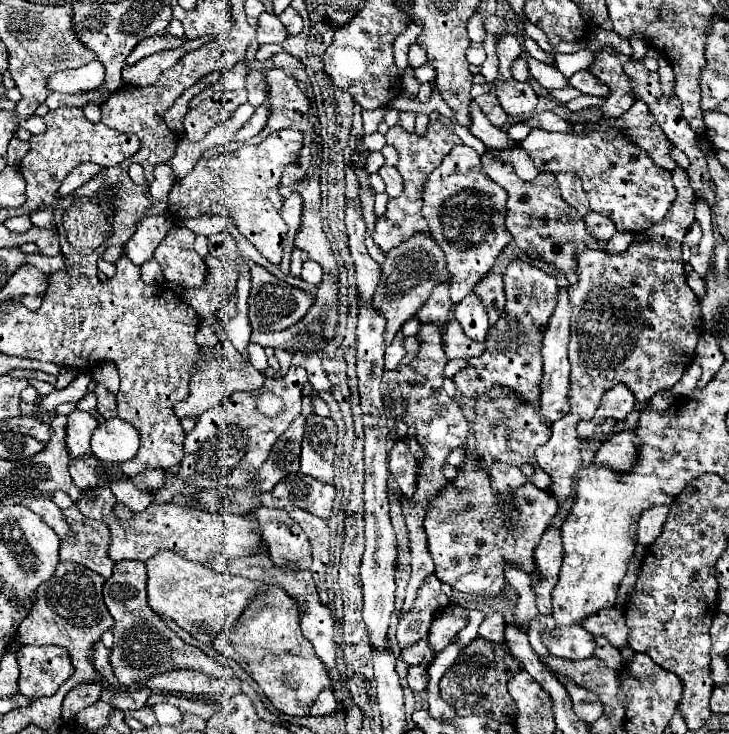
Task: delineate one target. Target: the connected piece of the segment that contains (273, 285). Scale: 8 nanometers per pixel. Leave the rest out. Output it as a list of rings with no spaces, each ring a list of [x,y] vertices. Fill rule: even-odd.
[[[248,261],[250,265],[250,275],[252,275],[251,291],[249,296],[249,321],[253,330],[258,331],[284,331],[298,323],[310,309],[314,297],[284,283],[278,277],[272,277],[264,267]],[[264,308],[264,309],[262,309]],[[268,311],[268,314],[267,314]]]

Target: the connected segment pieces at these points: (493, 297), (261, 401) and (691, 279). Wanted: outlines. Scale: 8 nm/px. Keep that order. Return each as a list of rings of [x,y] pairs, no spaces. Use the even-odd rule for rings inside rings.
[[[488,271],[488,275],[474,287],[474,293],[486,303],[486,311],[490,317],[490,325],[496,323],[504,309],[504,287],[502,275],[496,271]]]
[[[256,391],[258,395],[258,409],[268,415],[268,417],[274,417],[282,411],[282,399],[276,397],[276,395],[270,395],[270,393],[264,393],[264,391]]]
[[[686,273],[686,279],[688,279],[688,285],[692,287],[692,291],[698,295],[698,299],[704,297],[704,281],[696,275],[696,273]]]

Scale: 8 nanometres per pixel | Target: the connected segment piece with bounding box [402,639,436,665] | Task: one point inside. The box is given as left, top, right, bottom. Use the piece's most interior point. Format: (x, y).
(418, 654)

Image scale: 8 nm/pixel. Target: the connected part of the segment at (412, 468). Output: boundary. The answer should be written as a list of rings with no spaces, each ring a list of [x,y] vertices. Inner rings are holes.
[[[396,441],[394,447],[390,449],[390,457],[388,457],[388,469],[394,475],[400,491],[404,493],[406,499],[412,499],[412,495],[416,493],[416,459],[410,453],[410,449],[406,447],[404,441]]]

